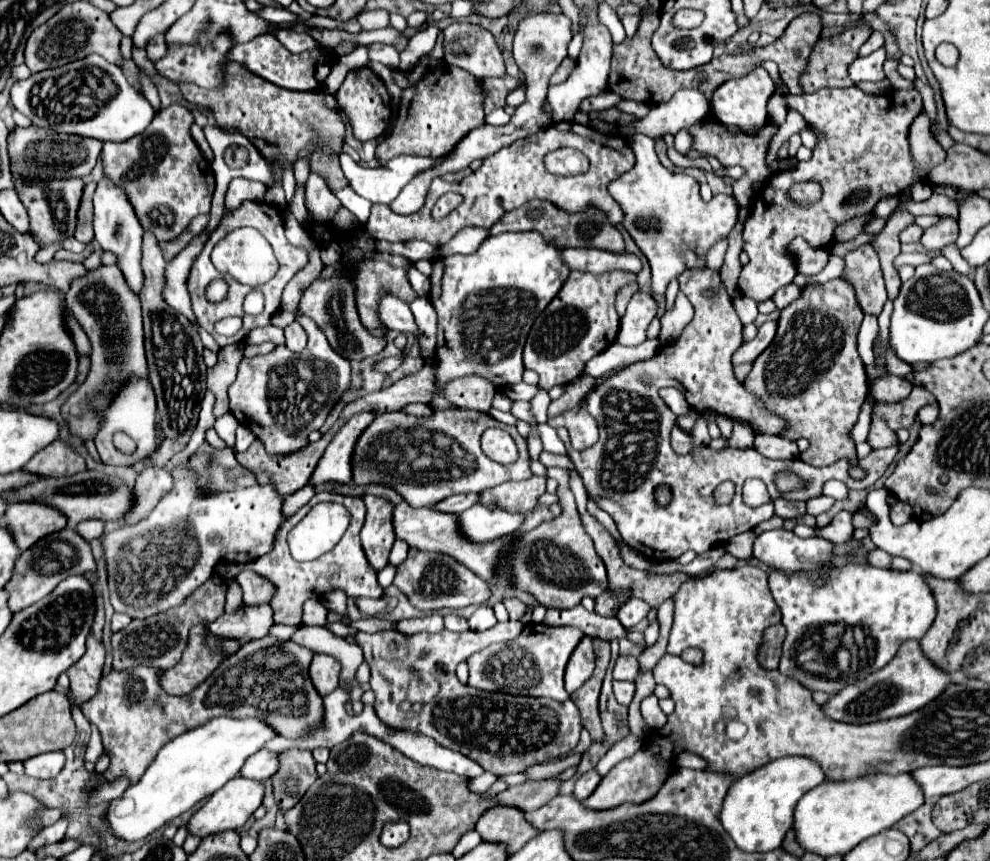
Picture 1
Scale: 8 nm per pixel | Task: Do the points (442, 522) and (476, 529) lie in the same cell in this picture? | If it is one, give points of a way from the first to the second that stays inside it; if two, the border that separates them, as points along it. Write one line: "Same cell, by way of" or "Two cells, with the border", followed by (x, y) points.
Two cells, with the border (457, 516), (461, 534), (473, 542), (473, 544), (487, 545), (487, 542), (497, 541), (505, 536), (511, 537)

